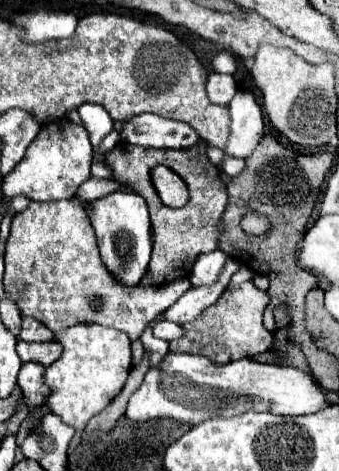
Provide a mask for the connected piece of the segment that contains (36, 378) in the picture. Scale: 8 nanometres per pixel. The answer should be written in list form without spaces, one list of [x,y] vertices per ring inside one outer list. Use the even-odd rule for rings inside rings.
[[[25,363],[17,375],[17,385],[23,389],[23,397],[31,409],[43,405],[47,397],[47,387],[43,385],[45,367],[39,363]]]

